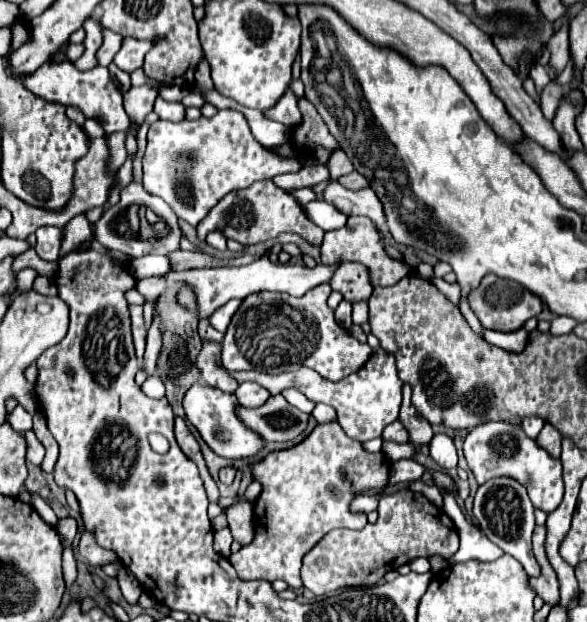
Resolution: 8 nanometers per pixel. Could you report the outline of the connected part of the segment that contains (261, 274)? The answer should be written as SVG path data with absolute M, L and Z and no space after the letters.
M260 258L248 266L230 266L230 268L202 268L202 270L182 270L174 276L180 276L180 280L186 280L190 286L194 286L198 296L198 318L208 318L218 306L224 302L242 296L246 298L252 292L262 290L274 290L274 292L286 292L290 296L302 296L310 288L328 282L336 266L300 266L300 264L274 264L268 258Z

